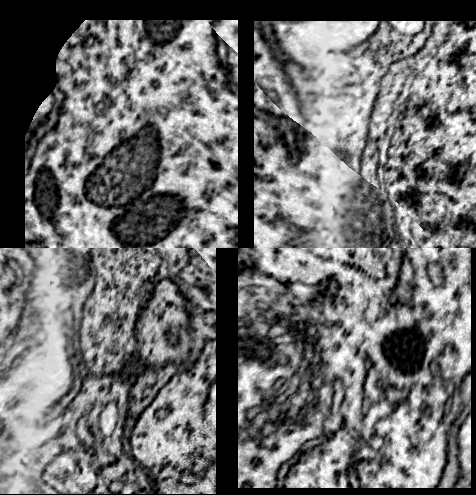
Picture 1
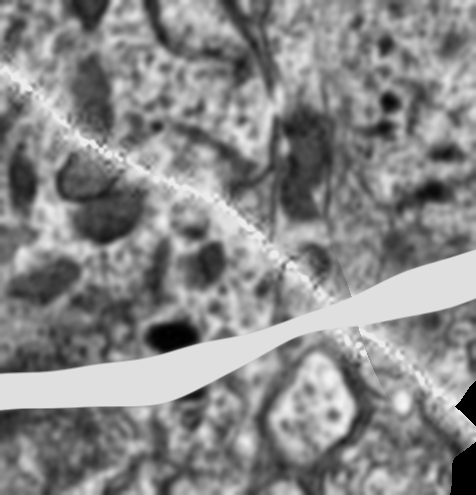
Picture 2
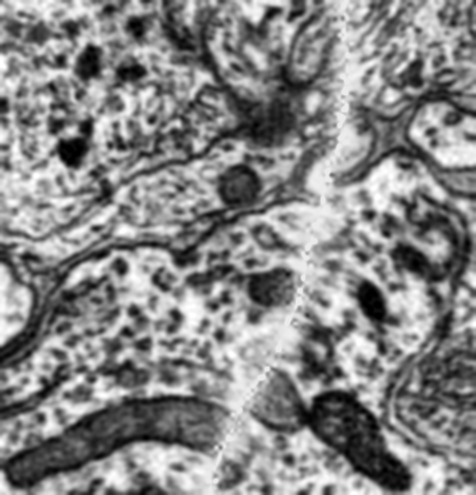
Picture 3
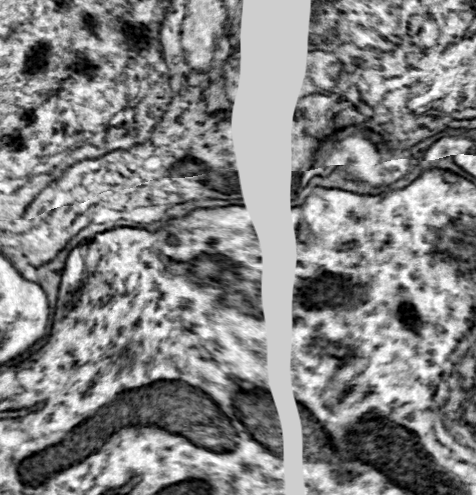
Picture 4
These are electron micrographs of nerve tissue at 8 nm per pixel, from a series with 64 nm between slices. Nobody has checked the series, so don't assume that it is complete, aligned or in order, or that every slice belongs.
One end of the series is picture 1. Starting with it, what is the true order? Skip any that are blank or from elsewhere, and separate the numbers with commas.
1, 2, 3, 4

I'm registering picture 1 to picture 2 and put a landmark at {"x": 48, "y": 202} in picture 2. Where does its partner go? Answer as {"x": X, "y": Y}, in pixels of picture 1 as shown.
{"x": 74, "y": 206}

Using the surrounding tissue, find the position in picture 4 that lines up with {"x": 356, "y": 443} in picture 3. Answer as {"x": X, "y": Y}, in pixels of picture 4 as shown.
{"x": 394, "y": 459}

